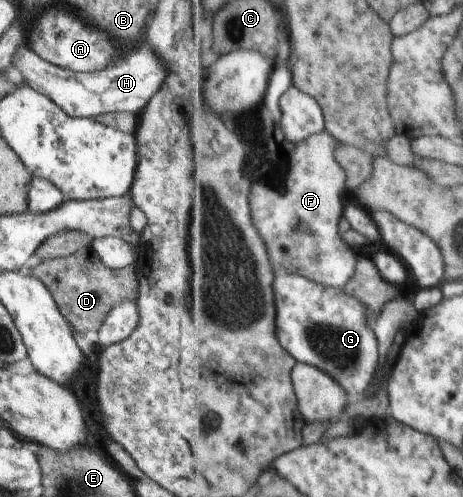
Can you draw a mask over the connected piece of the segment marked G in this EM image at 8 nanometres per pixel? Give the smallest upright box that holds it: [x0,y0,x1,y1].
[273,272,379,400]

